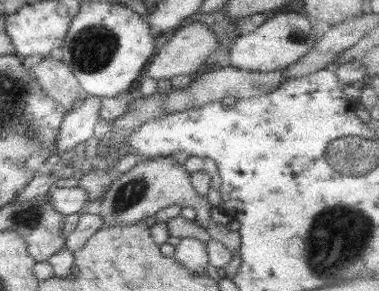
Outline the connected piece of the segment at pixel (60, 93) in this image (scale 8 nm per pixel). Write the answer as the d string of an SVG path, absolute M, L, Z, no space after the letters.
M44 58L40 64L36 64L29 70L38 80L42 92L46 92L46 96L58 102L64 108L65 114L82 106L83 100L89 97L89 94L84 92L82 86L76 82L70 68L60 60Z

